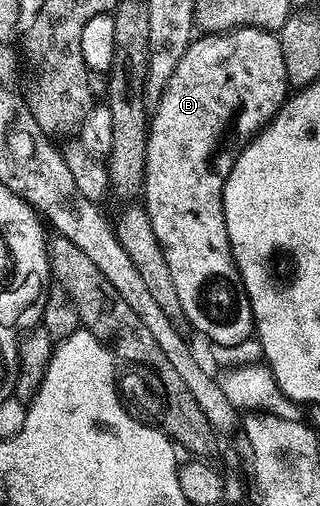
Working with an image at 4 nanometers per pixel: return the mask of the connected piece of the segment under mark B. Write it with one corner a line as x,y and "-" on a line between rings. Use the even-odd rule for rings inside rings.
242,26
230,28
227,32
215,32
212,34
201,34
192,41
189,49
183,54
175,72
167,82
166,89
163,90
160,103
152,111
149,121
149,137
147,138
147,162
145,163
145,186
143,189
143,205
150,216
151,226
155,230
155,238
159,238
159,246
167,258
167,266
171,269
171,278
175,282
175,291
179,293
179,306
183,306
183,314
186,321
194,324
203,335
209,340
214,340
214,345
228,346
238,344
250,339
254,335
253,311
249,305
249,299
245,293
245,287
241,284
241,275
237,273
237,263
233,261
233,252
229,249
229,239
227,238
227,228
225,226
225,211
221,202
221,191
225,185
225,176
215,173
209,169
209,159
213,156
213,151
221,144
221,135
228,130
229,124
233,127
233,132
237,136
252,138
273,119
274,114
281,108
287,99
287,93
291,85
287,78
287,70
283,66
283,50
281,41
274,33
266,28
251,28

